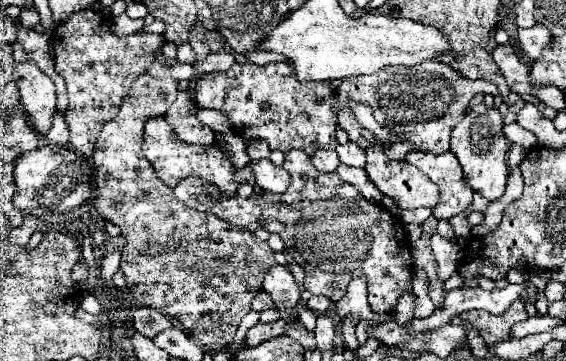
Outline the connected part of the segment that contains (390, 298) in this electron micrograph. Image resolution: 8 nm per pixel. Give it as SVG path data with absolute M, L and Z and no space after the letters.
M292 149L292 157L286 155L284 169L292 177L292 185L286 189L286 193L254 193L250 197L218 197L218 187L214 183L204 183L200 177L186 177L174 187L174 195L188 207L196 205L210 205L210 213L232 223L238 227L244 227L248 231L266 229L270 233L278 233L284 239L286 249L290 249L290 257L304 269L304 289L308 289L312 295L324 295L330 301L338 301L342 293L346 291L352 277L364 275L368 279L368 301L372 311L376 313L392 313L398 297L402 291L408 291L412 287L412 257L410 257L410 241L404 233L404 247L398 241L396 231L396 219L378 203L366 201L360 191L356 191L350 183L342 181L338 173L320 173L314 169L310 155L302 149Z

